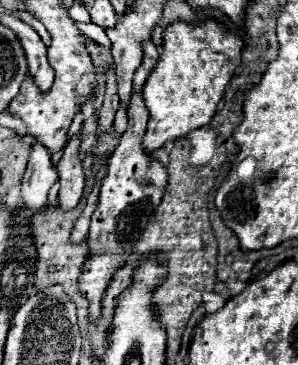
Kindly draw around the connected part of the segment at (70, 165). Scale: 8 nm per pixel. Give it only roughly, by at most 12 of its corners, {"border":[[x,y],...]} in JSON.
{"border":[[80,137],[58,161],[60,209],[72,211],[84,195]]}

